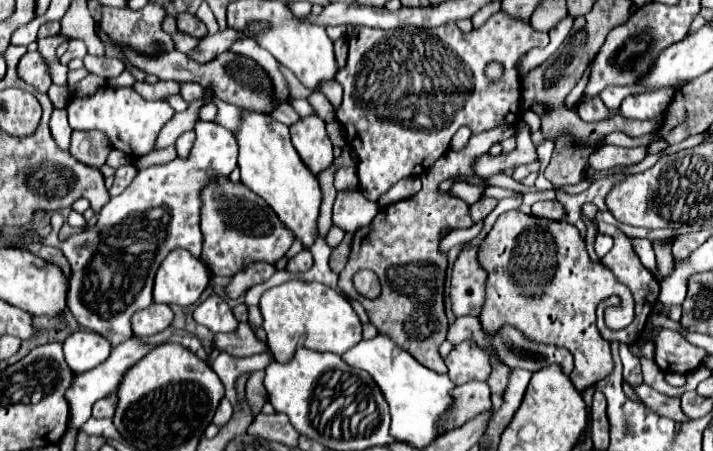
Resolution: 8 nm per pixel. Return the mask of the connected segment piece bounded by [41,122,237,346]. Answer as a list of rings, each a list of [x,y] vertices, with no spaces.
[[[197,122],[195,130],[197,140],[187,158],[139,170],[127,190],[103,206],[95,226],[60,241],[58,233],[65,217],[54,213],[51,234],[41,238],[42,244],[61,248],[71,264],[67,288],[71,314],[81,326],[105,336],[113,346],[133,336],[131,316],[153,302],[153,278],[163,258],[175,248],[185,248],[193,256],[201,254],[201,190],[213,178],[229,176],[237,168],[233,132],[215,122]]]

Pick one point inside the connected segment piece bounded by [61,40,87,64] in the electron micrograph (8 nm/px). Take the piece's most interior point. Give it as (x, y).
(76, 49)

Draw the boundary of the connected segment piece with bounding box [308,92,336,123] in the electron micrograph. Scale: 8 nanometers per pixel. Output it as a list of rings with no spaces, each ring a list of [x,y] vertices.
[[[313,92],[309,98],[309,103],[315,108],[317,115],[329,123],[336,119],[335,109],[329,100],[321,92]]]

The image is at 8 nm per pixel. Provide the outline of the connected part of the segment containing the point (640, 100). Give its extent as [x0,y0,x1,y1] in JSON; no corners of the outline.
[619,88,677,120]

